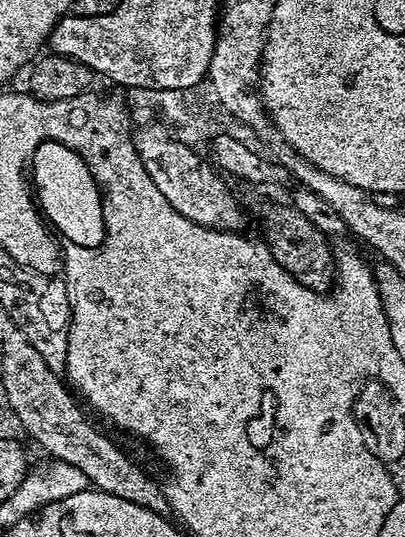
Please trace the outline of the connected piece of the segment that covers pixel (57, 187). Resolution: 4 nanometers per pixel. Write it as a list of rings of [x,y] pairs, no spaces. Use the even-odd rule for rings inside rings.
[[[48,140],[40,144],[44,155],[33,157],[32,171],[34,167],[34,179],[32,175],[32,185],[43,216],[51,223],[51,226],[59,231],[78,249],[88,250],[101,245],[103,239],[107,236],[107,222],[104,213],[102,197],[94,194],[94,189],[90,185],[93,179],[91,172],[85,164],[83,158],[74,152],[70,157],[68,155],[56,155],[56,153],[69,153],[68,148],[64,151],[63,144],[58,141]],[[50,153],[50,155],[48,155]],[[54,153],[54,155],[52,155]],[[68,167],[72,167],[72,195],[62,199],[64,195],[64,181],[68,185]],[[66,201],[70,207],[58,207]]]

